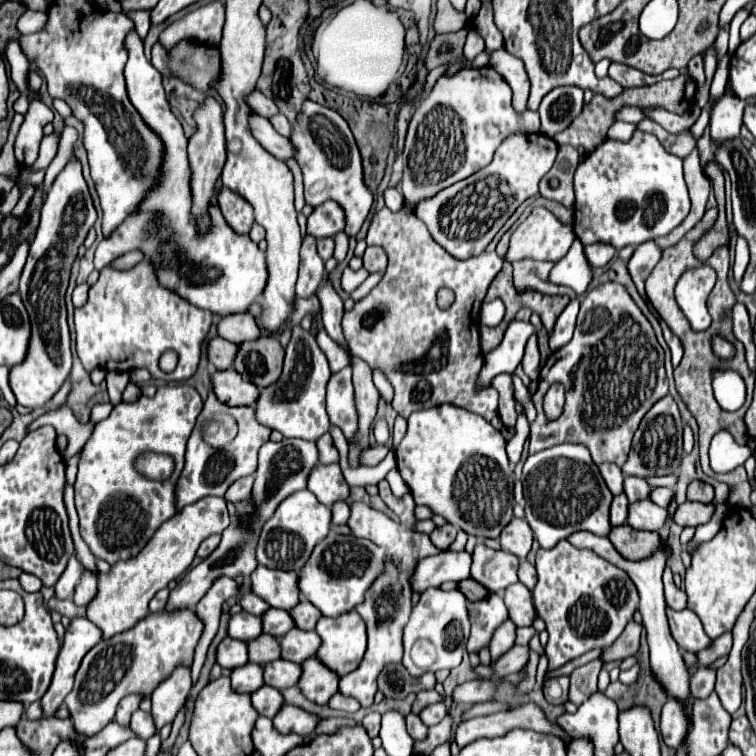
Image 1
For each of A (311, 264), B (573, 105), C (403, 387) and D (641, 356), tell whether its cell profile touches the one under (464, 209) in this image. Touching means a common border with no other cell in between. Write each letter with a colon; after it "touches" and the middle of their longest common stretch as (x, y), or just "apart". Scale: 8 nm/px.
A: apart
B: touches (546, 135)
C: touches (440, 244)
D: apart

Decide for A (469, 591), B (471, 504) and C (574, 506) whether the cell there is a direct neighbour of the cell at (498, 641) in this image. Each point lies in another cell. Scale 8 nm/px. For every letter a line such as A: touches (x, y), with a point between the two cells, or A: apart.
A: apart
B: apart
C: apart

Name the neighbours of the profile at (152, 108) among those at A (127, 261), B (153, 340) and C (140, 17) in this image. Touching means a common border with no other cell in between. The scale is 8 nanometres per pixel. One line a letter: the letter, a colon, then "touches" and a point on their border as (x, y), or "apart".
A: touches (128, 252)
B: touches (175, 292)
C: touches (138, 35)

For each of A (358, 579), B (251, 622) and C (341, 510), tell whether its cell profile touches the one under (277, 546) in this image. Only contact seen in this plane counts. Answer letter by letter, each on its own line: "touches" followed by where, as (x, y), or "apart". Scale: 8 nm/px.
A: touches (313, 548)
B: apart
C: touches (330, 516)

